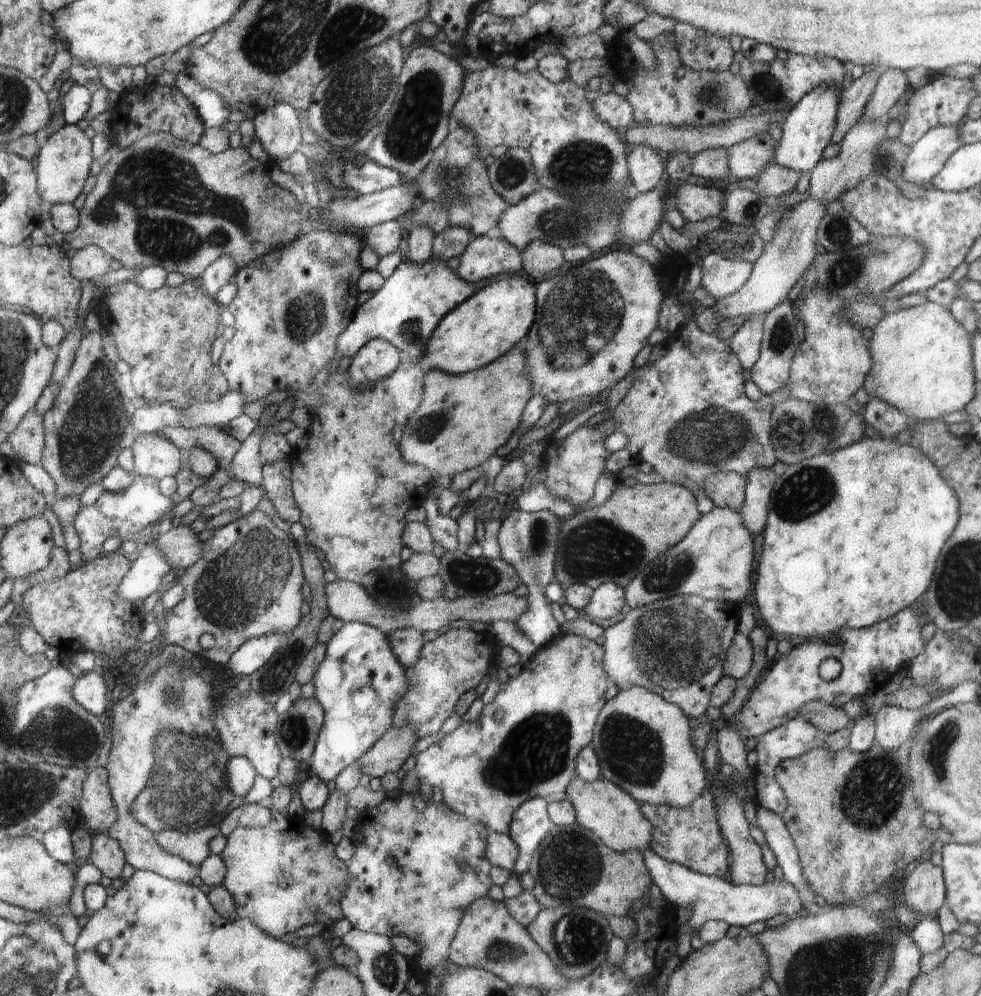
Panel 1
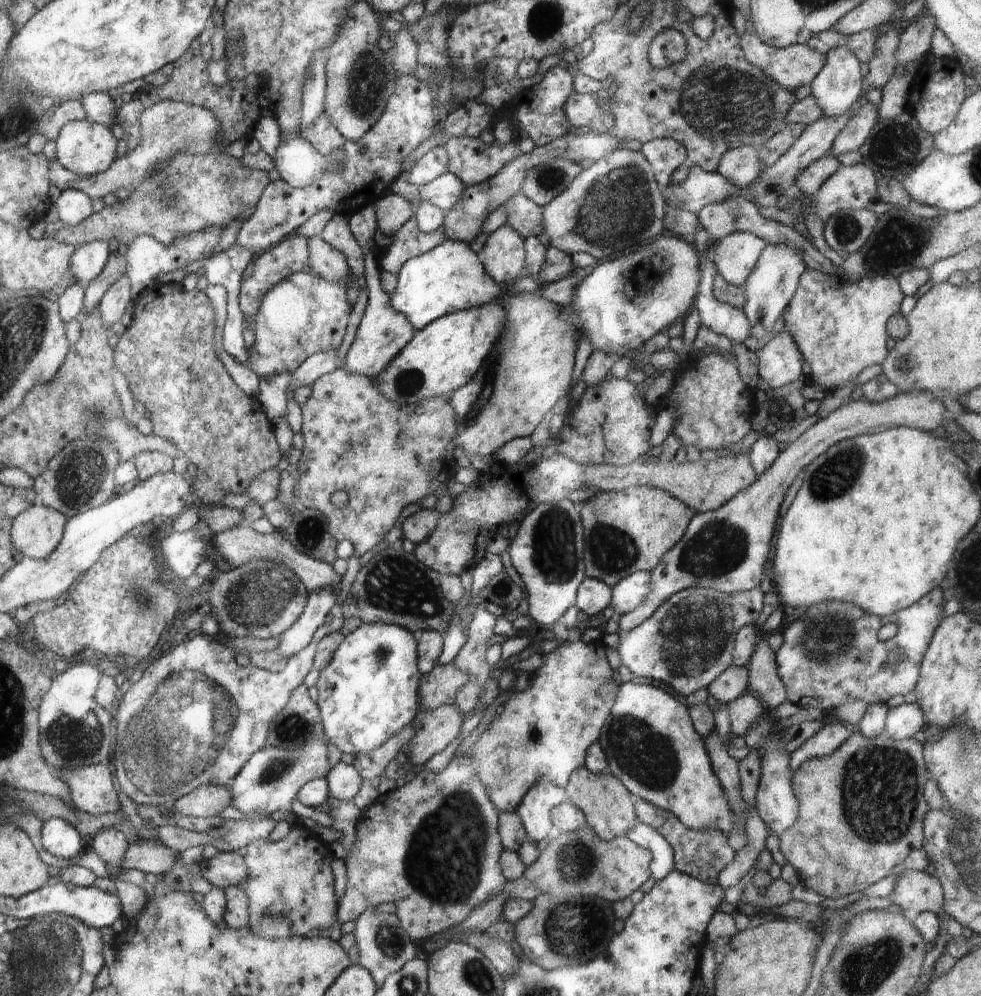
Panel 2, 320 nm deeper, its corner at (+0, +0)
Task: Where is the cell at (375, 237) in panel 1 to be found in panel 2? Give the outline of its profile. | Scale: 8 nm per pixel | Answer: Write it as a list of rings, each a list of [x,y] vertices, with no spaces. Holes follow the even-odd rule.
[[[388,193],[373,205],[377,228],[384,235],[392,236],[407,220],[414,216],[414,208],[404,197]]]

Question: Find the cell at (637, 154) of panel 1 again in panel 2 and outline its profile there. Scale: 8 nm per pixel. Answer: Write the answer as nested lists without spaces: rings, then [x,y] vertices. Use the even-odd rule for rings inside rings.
[[[673,138],[652,139],[640,150],[652,164],[655,179],[661,187],[671,182],[674,171],[686,160],[686,147]]]

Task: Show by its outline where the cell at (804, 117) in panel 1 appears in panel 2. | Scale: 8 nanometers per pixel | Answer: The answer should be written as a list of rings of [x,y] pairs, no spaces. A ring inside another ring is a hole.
[[[847,46],[831,48],[825,54],[824,66],[811,82],[812,95],[823,108],[824,115],[840,116],[844,114],[863,93],[863,77],[860,71],[860,61]]]

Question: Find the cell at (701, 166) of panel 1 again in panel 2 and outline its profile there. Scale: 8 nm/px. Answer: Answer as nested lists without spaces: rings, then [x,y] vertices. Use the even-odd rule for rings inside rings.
[[[743,145],[724,154],[717,172],[728,177],[738,188],[747,189],[750,183],[759,178],[764,168],[766,166],[759,159],[758,150],[752,145]]]

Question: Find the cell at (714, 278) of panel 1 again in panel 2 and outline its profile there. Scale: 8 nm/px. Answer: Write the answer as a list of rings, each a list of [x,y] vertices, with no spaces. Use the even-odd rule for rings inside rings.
[[[732,233],[711,249],[715,270],[726,282],[744,286],[766,246],[767,242],[754,233]]]

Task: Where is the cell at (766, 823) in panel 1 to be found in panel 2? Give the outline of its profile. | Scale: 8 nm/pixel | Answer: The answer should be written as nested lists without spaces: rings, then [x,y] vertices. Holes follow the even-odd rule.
[[[769,719],[757,720],[750,725],[742,744],[748,746],[750,750],[757,749],[760,760],[762,760],[762,775],[759,778],[755,811],[770,827],[770,830],[781,834],[793,825],[799,813],[799,802],[791,785],[794,772],[789,767],[790,751],[783,747],[783,742],[780,742],[780,738],[776,736],[774,724]]]

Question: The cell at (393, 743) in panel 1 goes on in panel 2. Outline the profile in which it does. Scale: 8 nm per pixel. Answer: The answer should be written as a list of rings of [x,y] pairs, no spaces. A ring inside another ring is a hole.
[[[457,705],[421,709],[412,724],[417,732],[406,752],[412,764],[424,765],[432,754],[442,752],[458,736],[462,728],[462,714],[458,712]]]

